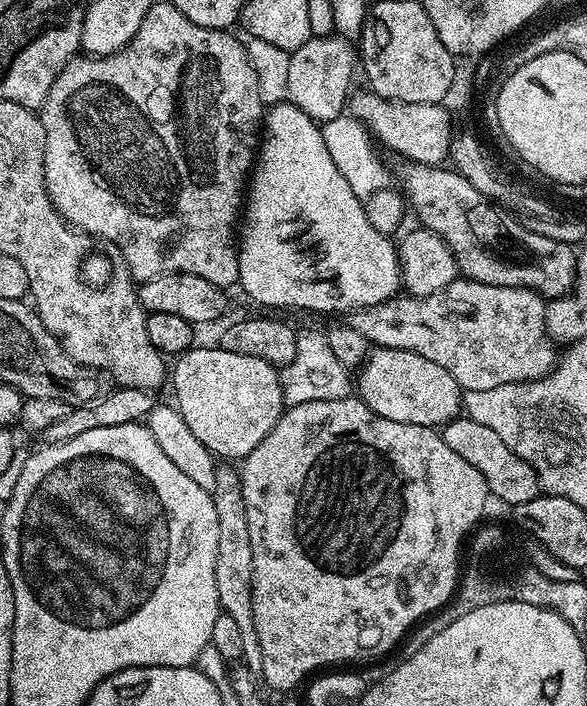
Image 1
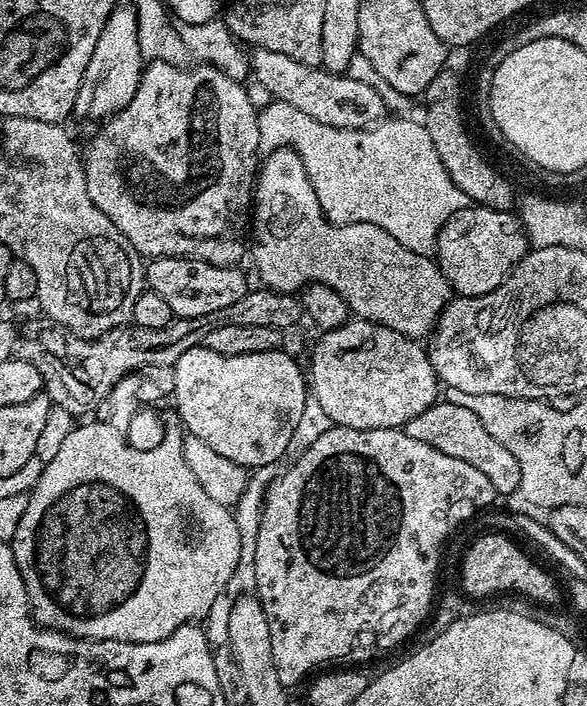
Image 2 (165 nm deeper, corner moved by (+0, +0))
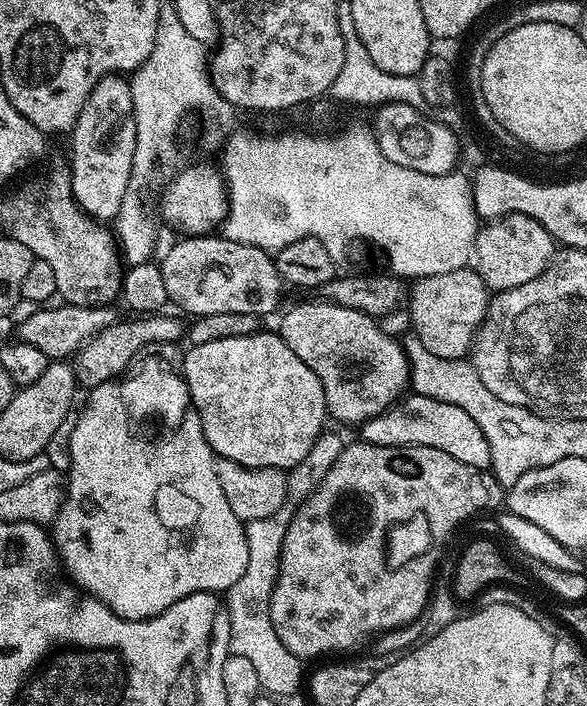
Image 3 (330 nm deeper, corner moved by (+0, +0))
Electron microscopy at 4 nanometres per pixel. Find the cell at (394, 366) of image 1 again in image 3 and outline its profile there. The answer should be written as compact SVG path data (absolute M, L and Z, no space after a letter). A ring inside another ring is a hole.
M327 302L316 304L296 304L280 320L278 334L318 374L318 382L322 382L322 394L326 398L328 416L341 420L344 424L359 426L370 418L382 414L391 408L405 395L410 384L408 374L408 355L404 352L404 345L398 339L387 336L379 328L377 321L371 316L362 314L358 310L350 310L346 306L338 306Z

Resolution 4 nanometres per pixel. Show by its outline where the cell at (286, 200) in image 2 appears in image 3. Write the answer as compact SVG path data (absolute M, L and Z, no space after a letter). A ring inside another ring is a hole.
M465 266L450 274L421 276L411 285L406 313L412 319L411 331L438 358L462 360L471 353L480 323L488 314L490 289L475 267Z

